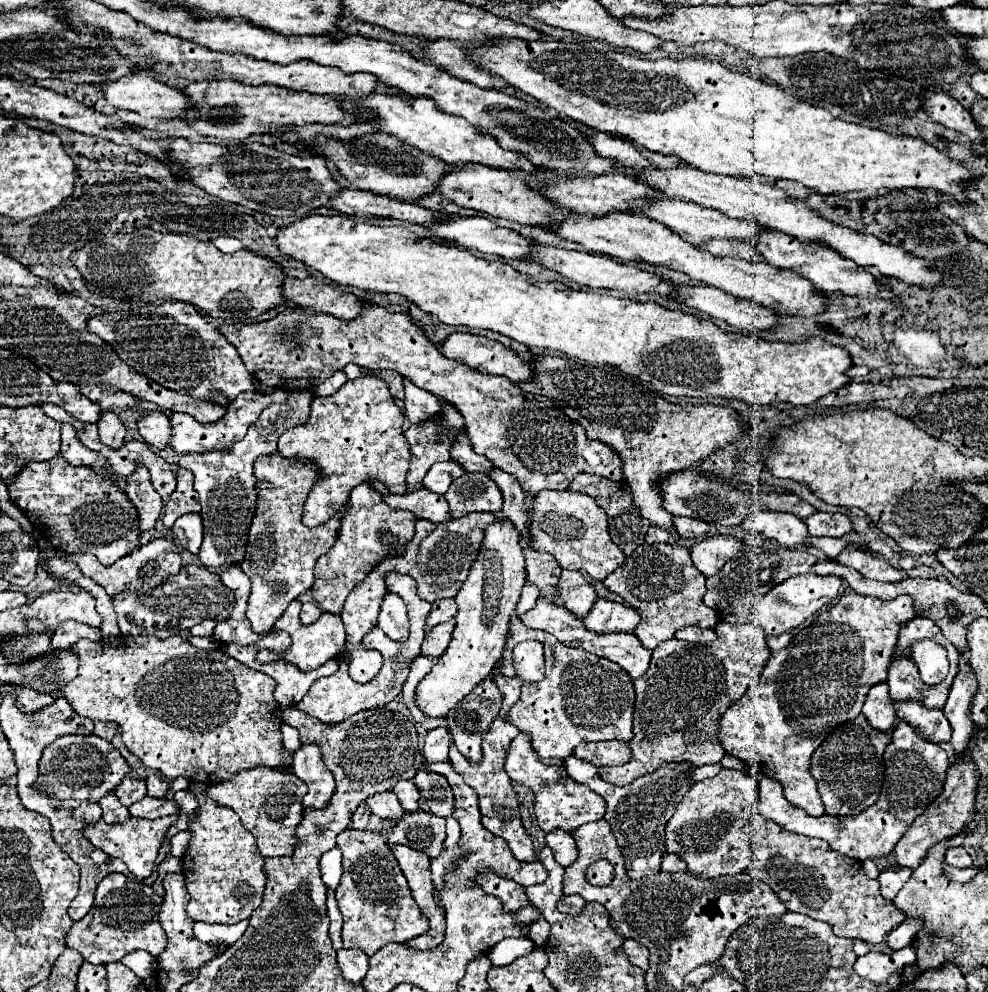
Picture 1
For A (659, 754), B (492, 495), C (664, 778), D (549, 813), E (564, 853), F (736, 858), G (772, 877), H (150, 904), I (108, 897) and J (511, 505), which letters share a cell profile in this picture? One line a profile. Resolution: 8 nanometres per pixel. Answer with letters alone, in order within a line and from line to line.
A
B
C
D
E
F
G
H I
J

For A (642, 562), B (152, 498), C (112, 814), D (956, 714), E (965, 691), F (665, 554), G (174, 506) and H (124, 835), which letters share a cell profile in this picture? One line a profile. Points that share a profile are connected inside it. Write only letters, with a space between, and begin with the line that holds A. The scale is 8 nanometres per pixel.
A F
B
C
D E
G
H

